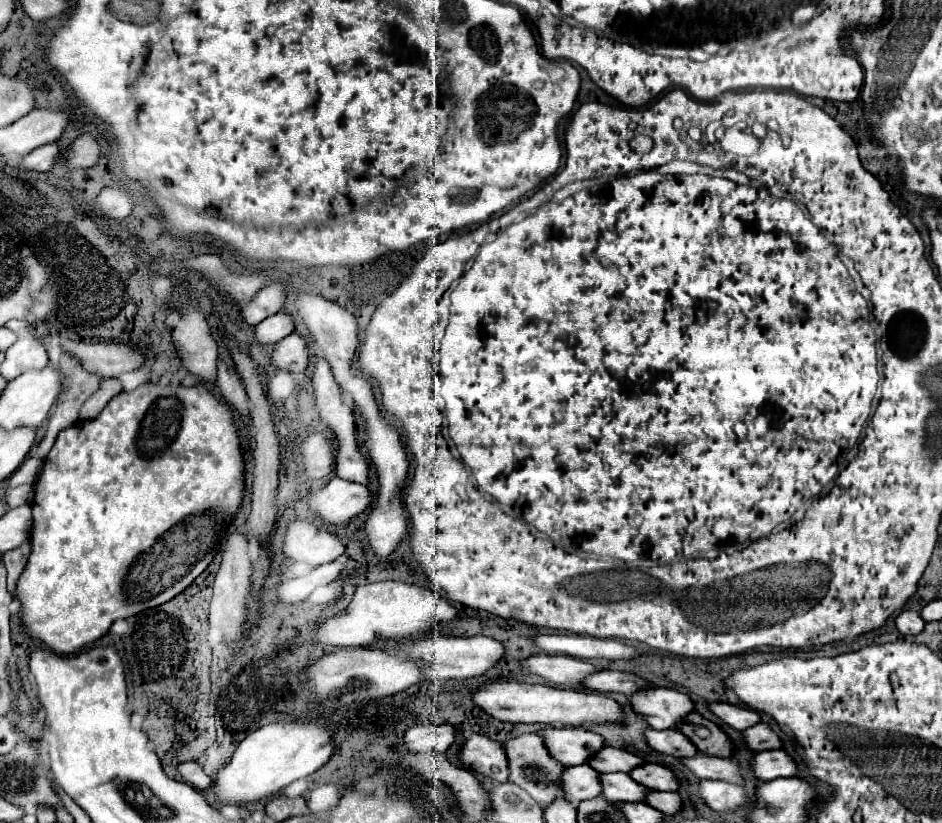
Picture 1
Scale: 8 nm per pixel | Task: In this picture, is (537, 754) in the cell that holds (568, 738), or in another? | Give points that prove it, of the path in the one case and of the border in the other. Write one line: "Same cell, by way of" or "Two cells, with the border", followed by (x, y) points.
Two cells, with the border (541, 733), (542, 738), (545, 740), (546, 748), (549, 749), (550, 756), (553, 756), (554, 760), (560, 761), (566, 767)

